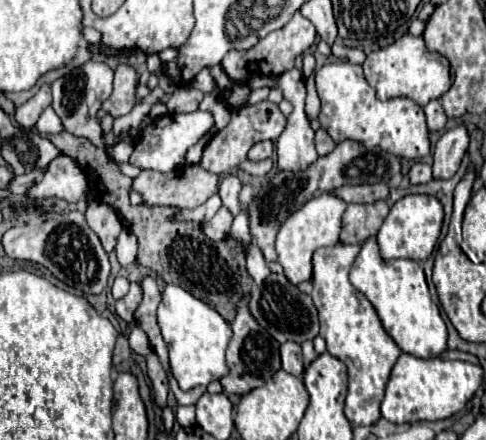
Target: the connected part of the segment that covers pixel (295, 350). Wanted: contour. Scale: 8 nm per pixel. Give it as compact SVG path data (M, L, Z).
M287 342L281 344L281 360L283 360L283 368L287 372L291 372L293 376L301 376L305 366L303 366L303 356L301 356L301 346L297 342Z

